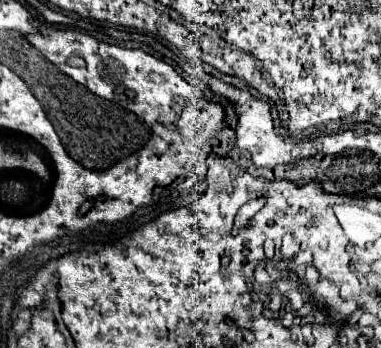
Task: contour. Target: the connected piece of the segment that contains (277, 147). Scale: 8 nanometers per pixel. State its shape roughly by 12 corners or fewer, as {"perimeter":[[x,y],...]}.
{"perimeter":[[207,75],[211,93],[235,105],[237,147],[255,167],[273,169],[311,157],[311,141],[279,139],[269,105],[249,91]]}

